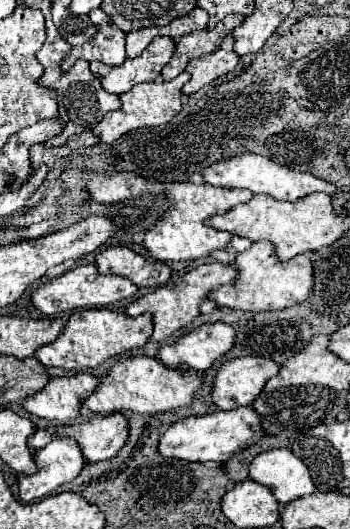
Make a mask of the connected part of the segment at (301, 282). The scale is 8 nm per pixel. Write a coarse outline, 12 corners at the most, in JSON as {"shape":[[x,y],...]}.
{"shape":[[257,241],[239,253],[237,283],[219,307],[277,311],[313,293],[313,261],[279,261]]}

